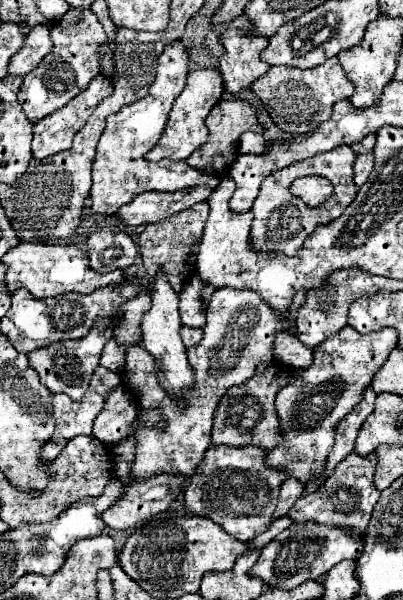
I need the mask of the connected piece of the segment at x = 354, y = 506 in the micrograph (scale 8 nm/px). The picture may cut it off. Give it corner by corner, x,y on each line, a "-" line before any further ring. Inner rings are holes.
350,453
344,461
338,463
336,471
324,481
324,485
310,495
302,495
294,503
294,507
290,509
288,515
294,519
294,523
314,521
314,523
322,523
322,525
350,527
350,529
364,533
368,523
370,523
372,509
374,509
378,495
380,495
380,491
372,483
374,467
376,467
376,455
374,453
370,453
366,457

